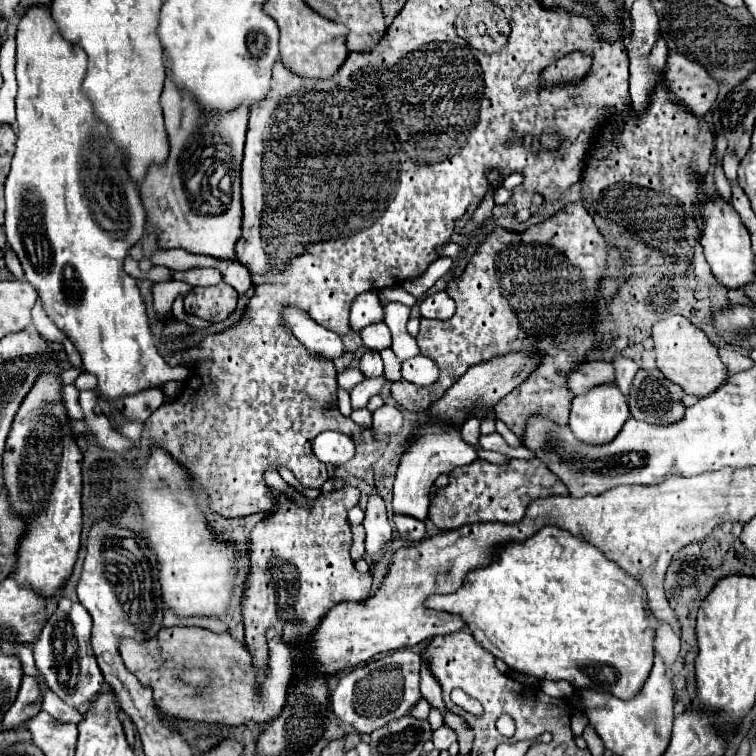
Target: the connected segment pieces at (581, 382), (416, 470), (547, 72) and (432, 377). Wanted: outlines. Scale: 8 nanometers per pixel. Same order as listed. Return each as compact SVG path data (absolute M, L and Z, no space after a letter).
M591 361L591 363L583 363L579 365L569 379L569 389L575 395L583 395L589 389L597 387L597 385L611 385L615 383L615 367L613 363L607 361Z
M433 425L427 437L425 439L421 437L421 445L413 445L413 449L405 453L405 459L399 461L393 485L393 513L411 515L419 521L425 521L429 517L429 505L431 505L429 495L435 479L441 473L453 471L459 465L469 465L475 459L477 459L477 449L459 437L459 429L453 429L453 433L445 433L445 429L437 429L437 425Z
M571 51L569 55L561 57L561 61L549 65L541 73L541 81L545 85L559 85L559 83L579 83L591 69L593 57L583 51Z
M417 355L415 359L409 359L403 363L403 379L411 383L431 385L433 381L437 381L437 377L439 377L439 369L429 357Z

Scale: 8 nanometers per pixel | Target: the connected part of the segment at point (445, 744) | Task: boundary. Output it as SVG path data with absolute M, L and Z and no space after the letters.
M441 725L439 729L433 731L433 743L435 743L435 749L439 749L439 751L449 749L449 745L455 741L457 741L457 735L449 725Z

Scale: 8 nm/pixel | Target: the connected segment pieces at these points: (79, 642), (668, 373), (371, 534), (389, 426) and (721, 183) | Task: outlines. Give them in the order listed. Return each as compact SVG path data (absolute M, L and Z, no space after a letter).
M61 597L57 609L49 617L49 621L45 623L45 627L33 647L37 669L45 677L47 685L71 707L91 701L103 687L103 675L101 675L101 669L97 667L97 661L93 657L89 635L91 635L89 613L83 609L81 603Z
M669 315L667 319L661 319L653 325L651 331L653 349L657 357L657 369L673 383L677 383L687 395L703 397L709 395L711 389L717 389L721 381L725 381L725 365L721 363L717 349L707 339L707 335L695 327L687 317L683 315Z
M371 495L367 509L365 509L365 521L363 527L367 531L367 539L365 539L365 553L375 559L383 547L391 541L391 525L387 521L387 513L385 513L385 503L379 495Z
M381 407L373 413L373 431L375 433L397 433L403 425L403 413L397 407Z
M721 165L715 167L715 187L717 187L717 193L719 193L727 203L731 203L731 185L729 185L729 181L727 181L725 175L723 175Z

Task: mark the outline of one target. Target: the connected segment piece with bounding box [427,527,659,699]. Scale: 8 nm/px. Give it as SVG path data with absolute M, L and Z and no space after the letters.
M545 527L523 543L501 547L491 565L471 571L463 587L455 593L429 597L427 607L461 615L477 643L497 659L503 659L509 669L537 679L563 679L579 691L593 689L619 699L633 699L643 689L653 667L653 643L659 619L649 611L647 591L641 581L633 575L629 577L595 545L559 527Z

